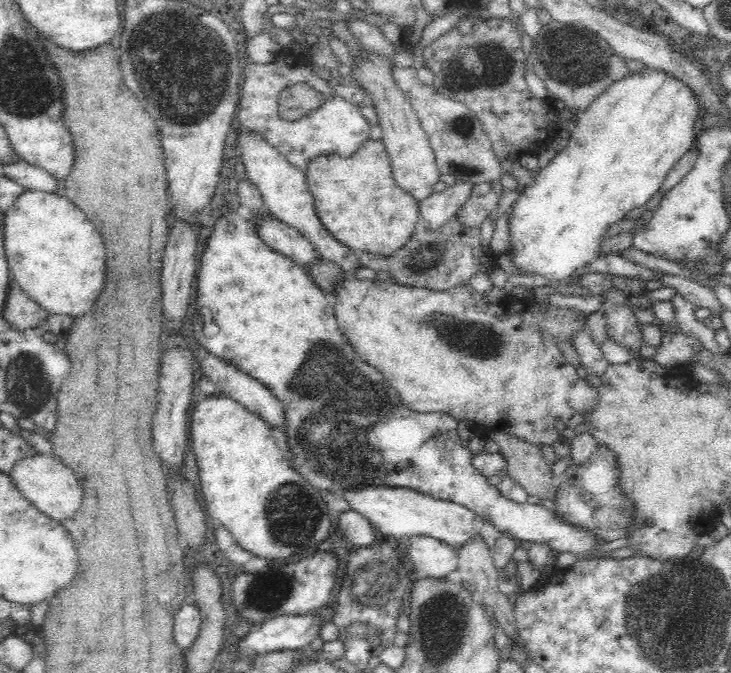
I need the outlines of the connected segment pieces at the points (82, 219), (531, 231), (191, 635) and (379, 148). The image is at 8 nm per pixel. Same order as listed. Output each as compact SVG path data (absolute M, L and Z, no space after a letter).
M39 190L24 191L5 213L3 239L11 268L11 282L40 306L53 314L66 314L76 318L86 316L87 312L95 308L100 292L104 291L106 248L96 226L65 196Z
M645 64L640 72L629 71L626 76L622 76L622 78L618 78L618 80L615 80L612 84L608 84L608 86L580 112L575 121L577 127L571 133L568 146L556 154L555 158L538 174L538 178L534 180L532 186L525 187L524 196L519 196L516 206L514 206L516 210L513 212L509 225L512 239L508 253L511 255L511 259L517 268L533 274L543 275L543 277L553 280L553 285L555 285L558 282L557 280L570 277L575 269L582 267L582 264L586 264L586 260L588 260L594 252L598 251L598 242L600 242L600 238L604 237L602 236L602 232L604 232L611 223L623 219L624 215L629 211L649 202L648 200L657 194L657 189L666 179L668 172L679 162L679 159L696 144L697 136L694 135L696 134L694 124L696 124L696 120L698 120L700 107L702 107L702 104L699 102L697 92L685 81L683 76L677 76L677 74L673 74L673 72L662 70L659 66L652 67Z
M186 601L177 610L174 622L174 635L176 643L185 651L189 651L196 644L202 630L202 618L197 605Z
M368 138L350 155L333 153L313 157L304 174L320 221L340 242L359 252L392 254L410 238L420 220L419 202L396 183L382 140Z

